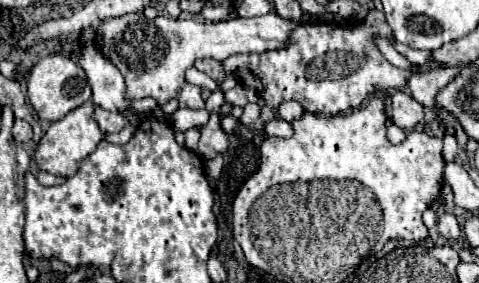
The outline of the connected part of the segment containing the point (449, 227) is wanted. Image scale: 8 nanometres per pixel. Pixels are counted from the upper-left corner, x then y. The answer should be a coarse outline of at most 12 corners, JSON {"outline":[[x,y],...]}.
{"outline":[[452,213],[438,217],[438,233],[460,241],[460,225]]}

